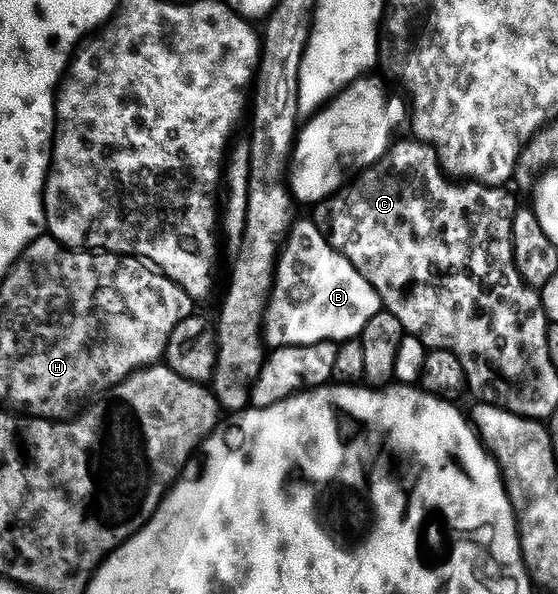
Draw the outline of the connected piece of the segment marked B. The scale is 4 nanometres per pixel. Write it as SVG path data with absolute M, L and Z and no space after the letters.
M314 220L307 221L301 239L295 237L297 223L290 226L278 254L274 285L263 311L265 341L272 350L292 343L344 343L350 337L358 338L369 319L384 312L383 301L369 279L336 251Z

